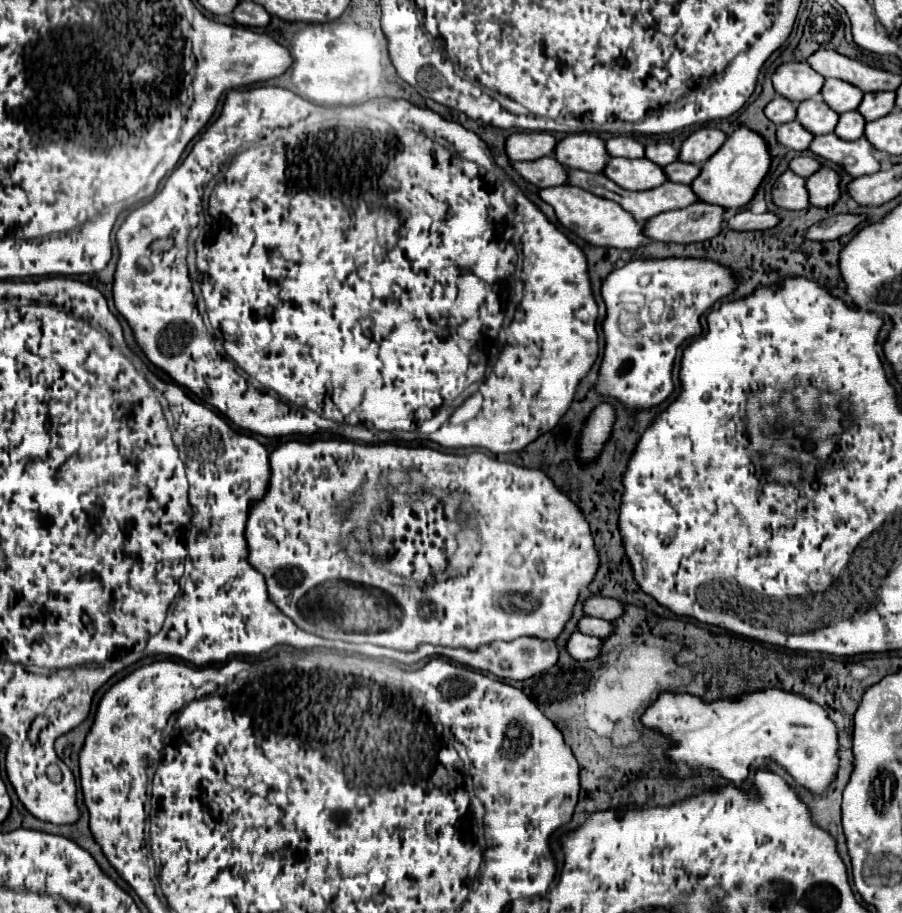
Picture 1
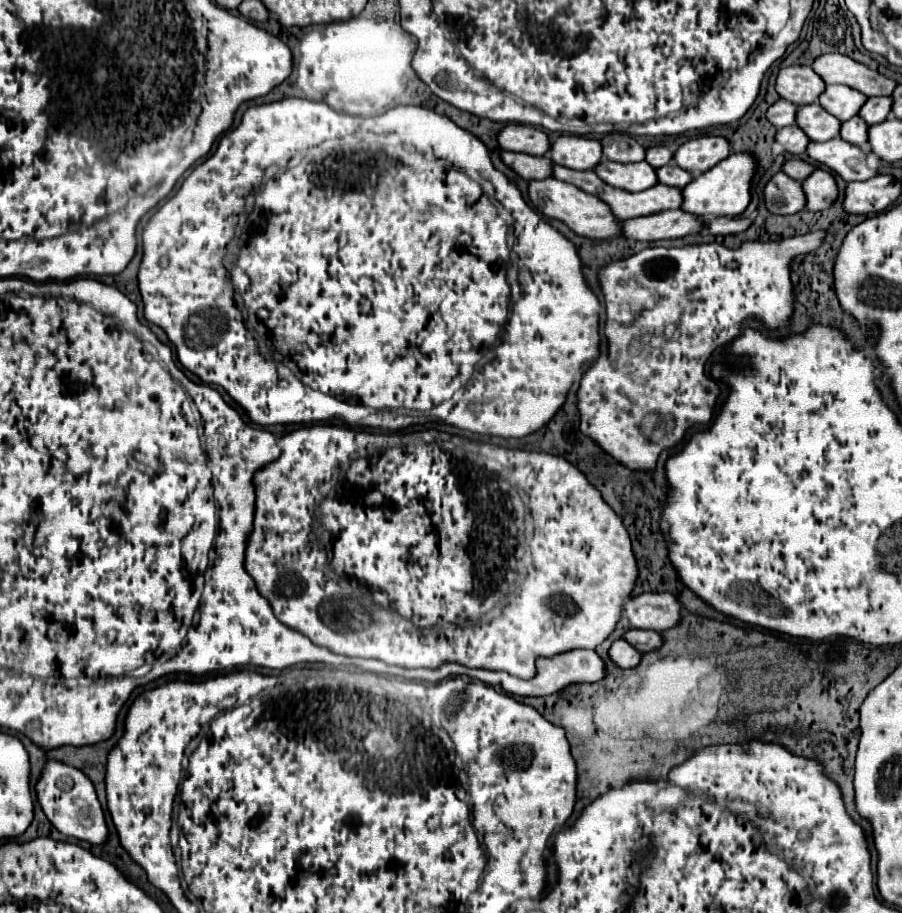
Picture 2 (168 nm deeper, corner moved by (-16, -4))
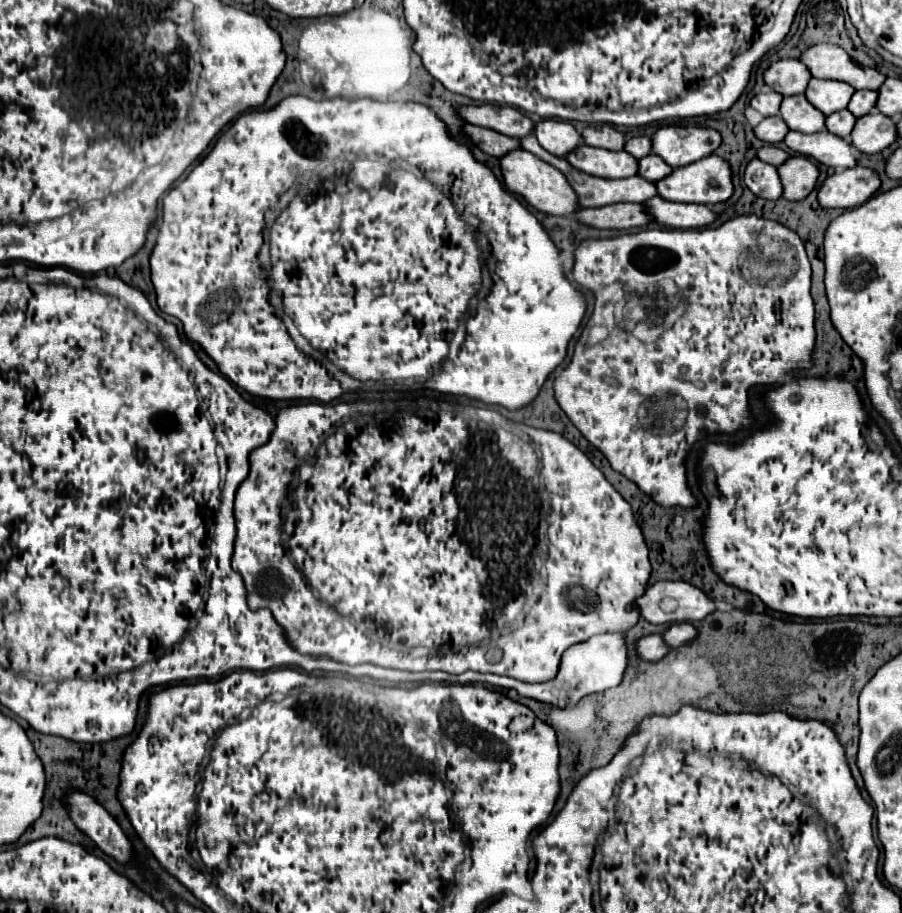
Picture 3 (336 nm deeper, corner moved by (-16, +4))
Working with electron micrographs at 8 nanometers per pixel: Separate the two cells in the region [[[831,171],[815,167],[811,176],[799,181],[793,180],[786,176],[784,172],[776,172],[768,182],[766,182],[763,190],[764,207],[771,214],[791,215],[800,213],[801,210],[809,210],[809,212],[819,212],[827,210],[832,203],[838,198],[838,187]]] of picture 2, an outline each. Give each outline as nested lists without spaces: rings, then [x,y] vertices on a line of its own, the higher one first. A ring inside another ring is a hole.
[[[815,167],[812,175],[801,181],[801,188],[806,198],[805,210],[809,210],[809,212],[819,212],[821,210],[827,210],[832,203],[835,203],[839,194],[837,183],[834,179],[831,171]]]
[[[776,172],[763,190],[764,207],[771,214],[791,215],[805,210],[805,196],[801,181],[793,180],[784,172]]]

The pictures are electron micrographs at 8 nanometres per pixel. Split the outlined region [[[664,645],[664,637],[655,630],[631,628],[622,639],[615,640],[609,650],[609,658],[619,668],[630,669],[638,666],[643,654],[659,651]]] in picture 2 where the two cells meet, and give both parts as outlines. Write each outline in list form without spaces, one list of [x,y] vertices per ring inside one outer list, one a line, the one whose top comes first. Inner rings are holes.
[[[631,628],[623,634],[623,639],[630,642],[634,648],[639,649],[643,654],[659,651],[659,648],[664,645],[664,637],[655,630]]]
[[[622,638],[615,640],[610,647],[609,658],[619,668],[630,669],[638,666],[638,663],[641,662],[643,658],[643,653]]]

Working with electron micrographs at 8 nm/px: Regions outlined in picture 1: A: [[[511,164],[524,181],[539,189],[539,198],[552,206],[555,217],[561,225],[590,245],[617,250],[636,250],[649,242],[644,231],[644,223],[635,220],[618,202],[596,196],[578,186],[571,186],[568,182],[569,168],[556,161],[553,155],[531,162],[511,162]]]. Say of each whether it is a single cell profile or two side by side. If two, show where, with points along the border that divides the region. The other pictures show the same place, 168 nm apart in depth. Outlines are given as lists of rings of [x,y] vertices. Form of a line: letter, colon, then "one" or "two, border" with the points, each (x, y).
A: two, border (568, 183), (553, 185), (539, 189)

